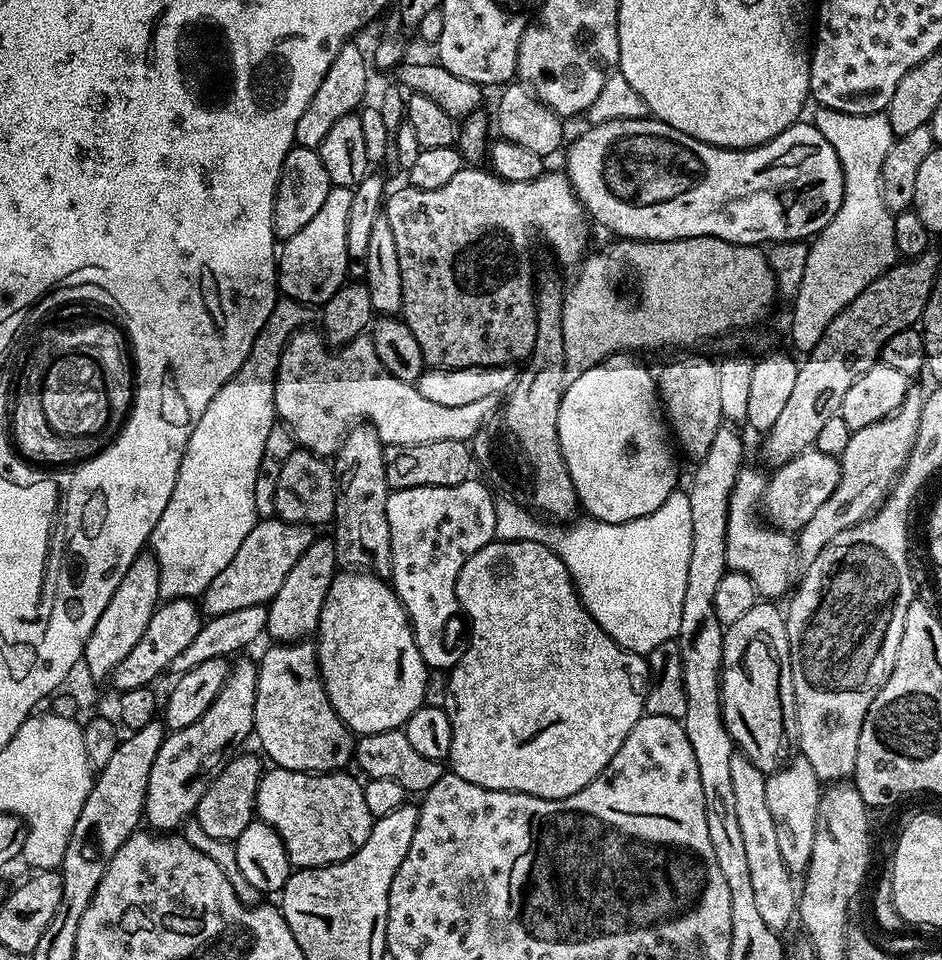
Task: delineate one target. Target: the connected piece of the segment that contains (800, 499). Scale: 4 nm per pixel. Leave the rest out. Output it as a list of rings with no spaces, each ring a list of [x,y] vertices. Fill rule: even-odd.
[[[811,448],[795,456],[790,462],[779,465],[773,472],[775,474],[769,477],[764,492],[763,509],[767,515],[770,514],[768,518],[773,527],[795,534],[810,522],[815,511],[833,494],[838,486],[840,463],[837,457]]]

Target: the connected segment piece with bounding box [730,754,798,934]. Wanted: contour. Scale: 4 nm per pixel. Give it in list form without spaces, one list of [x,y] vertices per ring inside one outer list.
[[[736,754],[730,762],[730,778],[734,785],[734,810],[738,813],[738,826],[750,865],[750,883],[754,885],[754,899],[766,926],[780,934],[797,915],[798,884],[792,881],[793,873],[783,861],[781,847],[778,846],[773,815],[766,802],[766,776],[758,770],[758,766],[754,766],[754,762]]]

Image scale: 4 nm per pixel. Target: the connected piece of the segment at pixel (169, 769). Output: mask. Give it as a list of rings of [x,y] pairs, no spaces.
[[[255,659],[239,660],[235,661],[237,664],[233,663],[229,667],[226,682],[222,686],[222,690],[218,690],[218,698],[214,698],[214,702],[210,702],[210,710],[206,710],[206,714],[202,714],[202,718],[198,718],[198,722],[185,728],[169,731],[165,735],[162,746],[154,758],[154,766],[150,766],[150,782],[146,782],[143,819],[149,829],[160,834],[175,833],[184,821],[195,813],[207,788],[224,767],[226,756],[223,756],[223,752],[231,744],[236,744],[239,740],[253,735],[252,723],[254,722],[254,702],[258,690],[258,664]]]

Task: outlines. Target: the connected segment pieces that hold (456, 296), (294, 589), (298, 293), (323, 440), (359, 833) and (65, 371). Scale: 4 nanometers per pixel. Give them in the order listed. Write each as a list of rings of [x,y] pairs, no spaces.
[[[466,166],[446,186],[438,186],[438,190],[422,190],[411,186],[403,186],[397,192],[389,191],[384,201],[383,219],[390,222],[390,230],[394,230],[394,246],[398,250],[398,266],[402,266],[402,319],[410,326],[414,338],[418,338],[418,346],[422,346],[424,363],[430,368],[465,368],[466,366],[498,366],[499,364],[515,365],[516,360],[527,361],[534,346],[536,330],[536,286],[534,268],[532,272],[532,228],[540,236],[545,236],[552,243],[556,256],[564,264],[579,265],[583,261],[588,248],[588,224],[590,217],[580,203],[579,197],[572,189],[567,175],[563,171],[545,171],[543,176],[530,182],[510,182],[497,176],[492,170],[483,172],[480,166]]]
[[[313,539],[312,545],[294,562],[290,574],[278,586],[278,594],[268,601],[267,635],[276,642],[300,642],[311,637],[320,627],[322,606],[326,602],[326,594],[330,590],[330,582],[336,577],[338,565],[336,563],[336,545],[331,539]]]
[[[332,187],[330,194],[326,194],[326,202],[322,202],[318,214],[314,214],[314,218],[310,218],[309,224],[302,226],[302,230],[298,230],[298,234],[283,241],[278,252],[278,288],[287,299],[297,300],[299,304],[305,306],[313,306],[312,304],[323,306],[345,284],[350,263],[346,250],[346,226],[349,224],[351,197],[352,189]]]
[[[308,331],[294,333],[284,348],[274,382],[274,406],[279,423],[290,429],[297,445],[315,456],[331,457],[349,427],[361,422],[371,424],[386,446],[468,442],[497,411],[494,396],[466,406],[438,406],[422,398],[415,383],[402,382],[381,369],[371,335],[355,336],[348,344],[330,350],[319,331]]]
[[[272,766],[260,777],[255,815],[282,838],[293,869],[337,864],[353,856],[366,842],[374,817],[366,810],[363,783],[346,773],[313,774]]]
[[[70,354],[57,358],[45,376],[42,407],[50,428],[66,436],[101,432],[108,422],[106,390],[98,365],[86,355]]]

